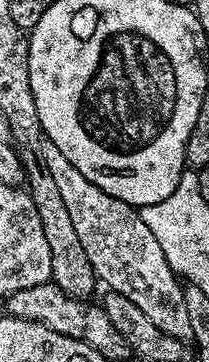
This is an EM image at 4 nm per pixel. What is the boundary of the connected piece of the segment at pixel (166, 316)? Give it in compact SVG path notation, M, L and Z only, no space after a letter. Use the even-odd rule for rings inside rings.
M46 139L40 150L44 165L50 167L50 176L62 195L62 203L66 203L66 211L70 211L70 223L74 223L82 251L86 251L86 259L90 259L90 267L97 278L103 284L105 281L111 292L126 295L158 331L166 331L166 335L174 335L179 341L191 342L190 311L186 311L181 282L176 270L170 267L167 253L162 251L158 239L154 239L154 231L146 227L141 210L122 203L122 199L114 199L114 195L106 195L102 187L94 187L94 183L90 183L90 179L86 179L52 141Z

